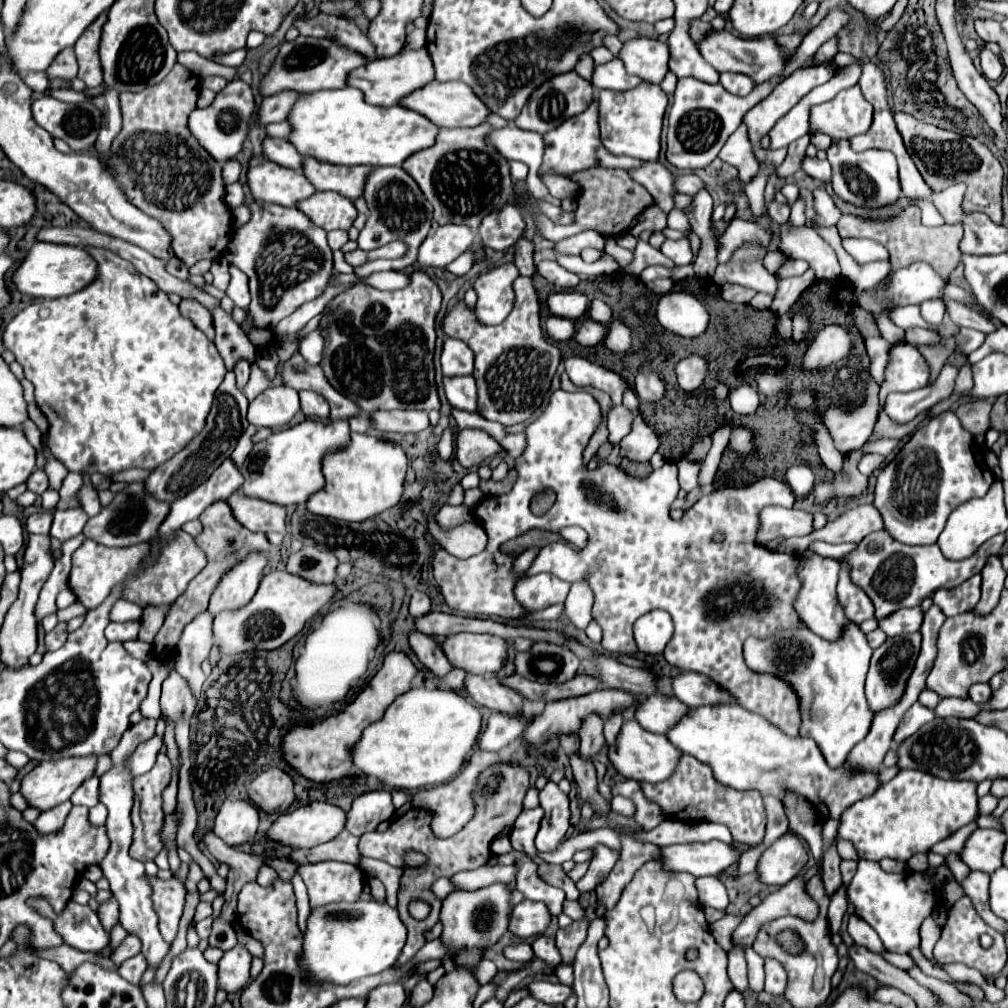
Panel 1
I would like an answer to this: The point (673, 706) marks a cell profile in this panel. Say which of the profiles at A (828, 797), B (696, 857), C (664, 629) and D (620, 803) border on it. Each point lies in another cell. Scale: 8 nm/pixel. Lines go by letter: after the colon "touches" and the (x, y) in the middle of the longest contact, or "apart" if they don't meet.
A: touches (677, 721)
B: apart
C: apart
D: apart

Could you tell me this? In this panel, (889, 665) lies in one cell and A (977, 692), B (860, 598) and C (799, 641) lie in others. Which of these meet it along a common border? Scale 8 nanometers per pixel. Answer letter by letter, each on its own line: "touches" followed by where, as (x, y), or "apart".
A: apart
B: apart
C: touches (864, 685)

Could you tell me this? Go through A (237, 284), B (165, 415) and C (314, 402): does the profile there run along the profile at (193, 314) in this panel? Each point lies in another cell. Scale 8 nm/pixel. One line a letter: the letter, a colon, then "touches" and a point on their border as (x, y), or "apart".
A: apart
B: touches (194, 324)
C: apart

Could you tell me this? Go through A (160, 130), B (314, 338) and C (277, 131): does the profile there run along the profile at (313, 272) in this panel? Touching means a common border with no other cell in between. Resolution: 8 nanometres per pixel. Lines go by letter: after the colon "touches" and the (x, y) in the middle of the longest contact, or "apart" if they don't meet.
A: touches (228, 241)
B: apart
C: apart

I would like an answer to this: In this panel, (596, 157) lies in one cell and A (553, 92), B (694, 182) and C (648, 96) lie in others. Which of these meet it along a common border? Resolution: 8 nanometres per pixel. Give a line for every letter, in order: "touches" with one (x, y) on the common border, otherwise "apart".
A: touches (573, 115)
B: apart
C: touches (601, 139)

